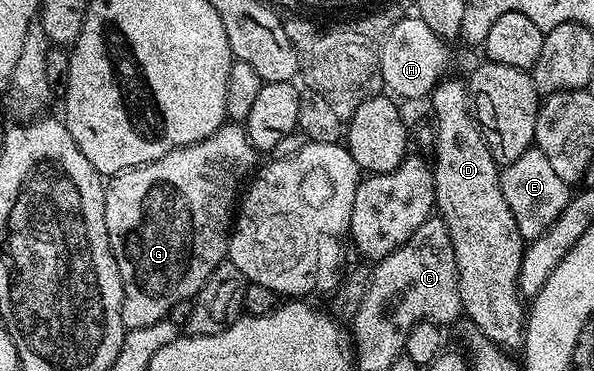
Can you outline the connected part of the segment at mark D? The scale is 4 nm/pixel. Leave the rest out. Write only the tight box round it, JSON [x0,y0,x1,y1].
[431,76,527,352]

